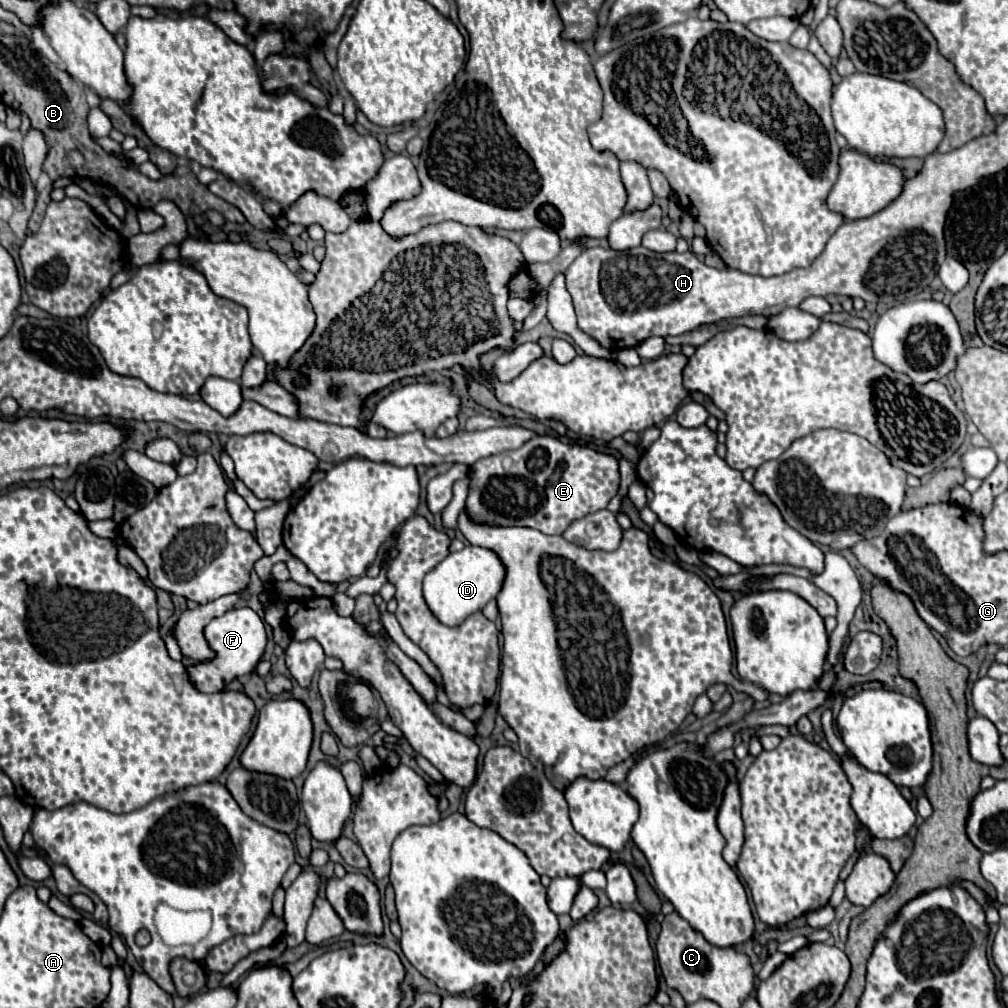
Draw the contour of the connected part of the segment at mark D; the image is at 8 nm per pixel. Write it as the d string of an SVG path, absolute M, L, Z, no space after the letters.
M466 546L460 552L448 554L434 570L424 578L424 600L432 614L446 626L460 626L468 614L480 612L502 588L504 566L500 558L486 548Z

